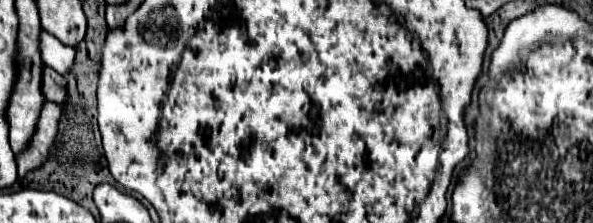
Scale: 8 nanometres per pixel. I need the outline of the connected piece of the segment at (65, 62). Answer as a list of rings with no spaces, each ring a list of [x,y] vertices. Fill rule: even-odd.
[[[43,31],[41,37],[41,55],[43,63],[61,75],[67,75],[75,61],[75,49],[63,45],[53,35],[47,35],[47,31]]]

